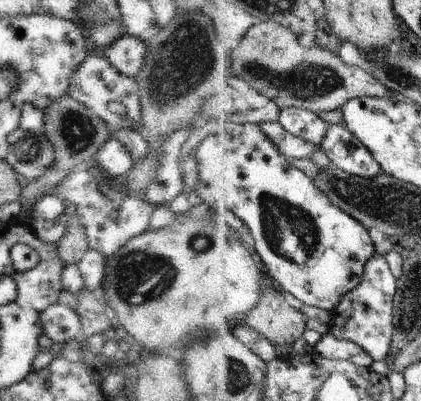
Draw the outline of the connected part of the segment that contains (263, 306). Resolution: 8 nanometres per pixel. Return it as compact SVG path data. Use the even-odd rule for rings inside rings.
M267 288L255 310L245 315L246 324L252 326L274 345L292 352L308 331L308 317L294 308L282 292Z

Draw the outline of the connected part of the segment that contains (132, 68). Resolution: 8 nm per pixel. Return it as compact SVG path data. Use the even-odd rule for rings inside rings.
M124 34L122 39L106 47L104 55L118 73L126 77L136 77L143 66L146 45L139 39Z

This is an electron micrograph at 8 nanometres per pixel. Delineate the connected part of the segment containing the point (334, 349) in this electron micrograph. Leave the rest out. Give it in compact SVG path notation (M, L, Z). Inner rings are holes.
M330 332L323 336L323 340L315 348L325 358L348 360L360 367L370 368L375 362L362 346L350 340L338 339Z

